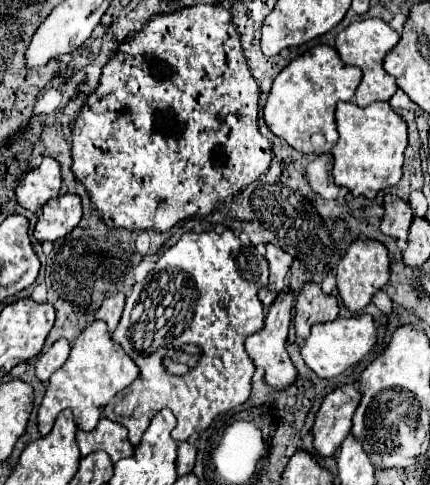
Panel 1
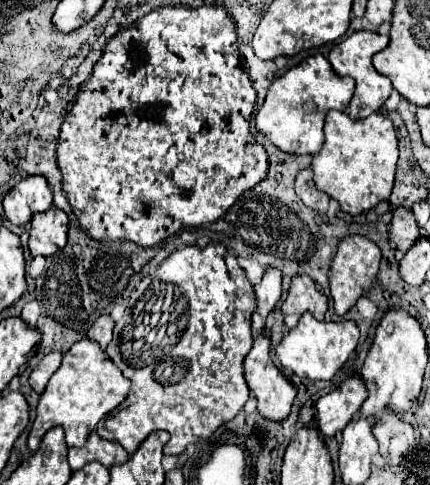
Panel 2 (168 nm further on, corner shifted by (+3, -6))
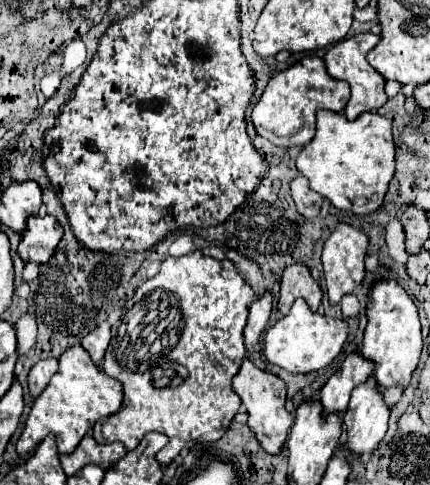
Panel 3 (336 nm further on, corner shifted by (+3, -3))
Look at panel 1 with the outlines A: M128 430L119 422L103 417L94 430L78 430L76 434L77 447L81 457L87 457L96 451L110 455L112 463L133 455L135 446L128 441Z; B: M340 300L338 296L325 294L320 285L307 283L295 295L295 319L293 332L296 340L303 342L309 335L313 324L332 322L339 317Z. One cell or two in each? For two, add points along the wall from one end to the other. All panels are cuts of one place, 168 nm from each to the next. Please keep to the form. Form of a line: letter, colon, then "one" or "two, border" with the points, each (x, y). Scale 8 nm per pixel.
A: one
B: one

